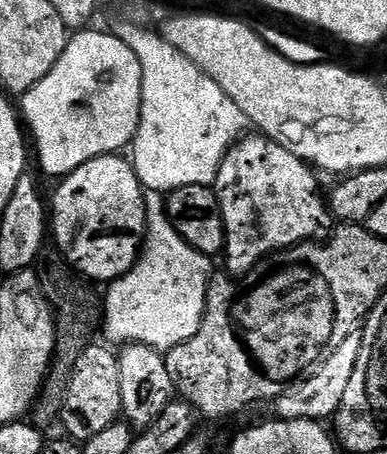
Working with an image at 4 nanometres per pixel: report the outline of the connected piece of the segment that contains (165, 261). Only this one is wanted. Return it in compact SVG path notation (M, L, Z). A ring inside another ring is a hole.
M146 191L143 199L147 209L147 237L135 267L106 287L107 298L105 294L105 301L101 306L101 330L102 333L107 333L108 343L136 342L166 352L177 344L189 340L201 328L203 314L207 311L207 285L211 283L213 277L212 259L200 250L194 250L179 235L177 228L173 228L167 215L167 199L164 191Z

